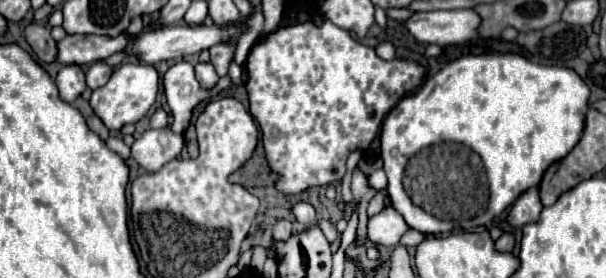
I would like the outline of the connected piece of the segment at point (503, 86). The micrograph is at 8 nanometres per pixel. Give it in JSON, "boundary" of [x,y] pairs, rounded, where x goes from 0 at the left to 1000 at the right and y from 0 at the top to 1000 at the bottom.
{"boundary":[[[847,191],[764,198],[744,219],[721,270],[708,277],[698,313],[665,349],[632,435],[629,572],[635,579],[632,608],[642,637],[639,687],[649,745],[691,838],[744,838],[751,824],[748,802],[698,773],[672,716],[665,687],[665,601],[672,601],[672,572],[685,543],[711,514],[771,514],[771,529],[790,543],[797,601],[804,601],[804,644],[823,644],[820,665],[807,658],[810,709],[804,759],[784,788],[804,809],[863,687],[889,665],[899,608],[929,572],[955,514],[972,342],[972,313],[946,248],[886,234]]]}

